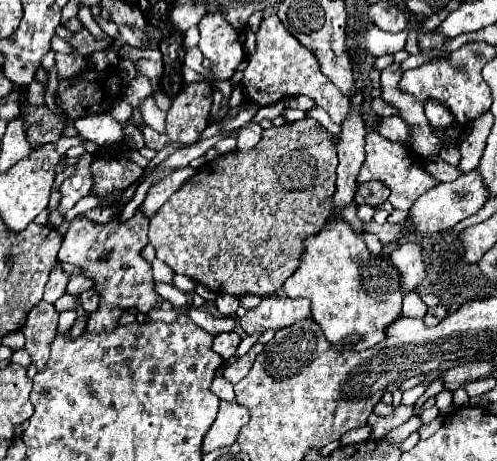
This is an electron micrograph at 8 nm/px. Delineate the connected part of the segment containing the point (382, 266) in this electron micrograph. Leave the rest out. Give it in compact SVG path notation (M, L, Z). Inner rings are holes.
M343 218L327 220L327 224L305 242L301 264L283 284L289 298L309 298L313 320L321 326L329 342L339 342L351 332L363 336L361 342L347 346L365 350L383 340L383 330L401 316L399 272L391 260L377 260L367 250L363 238Z

